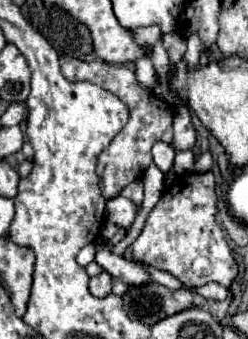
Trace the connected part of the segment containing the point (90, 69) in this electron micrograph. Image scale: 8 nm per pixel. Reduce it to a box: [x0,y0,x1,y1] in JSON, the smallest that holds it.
[60,56,174,200]

